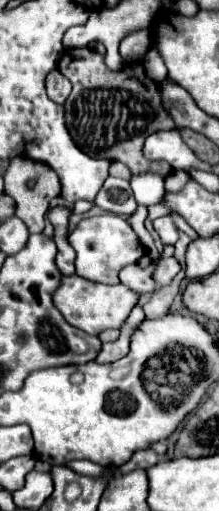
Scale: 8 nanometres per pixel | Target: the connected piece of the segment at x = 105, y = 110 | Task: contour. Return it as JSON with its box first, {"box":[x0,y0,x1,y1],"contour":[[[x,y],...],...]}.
{"box":[59,48,173,174],"contour":[[[73,48],[65,50],[59,62],[59,72],[73,84],[73,90],[65,102],[65,124],[81,152],[91,158],[119,160],[131,170],[131,174],[171,174],[171,166],[167,162],[149,162],[143,156],[145,138],[159,130],[171,130],[173,118],[163,108],[159,84],[147,78],[141,64],[125,64],[125,68],[113,72],[105,66],[105,58],[97,50]]]}

